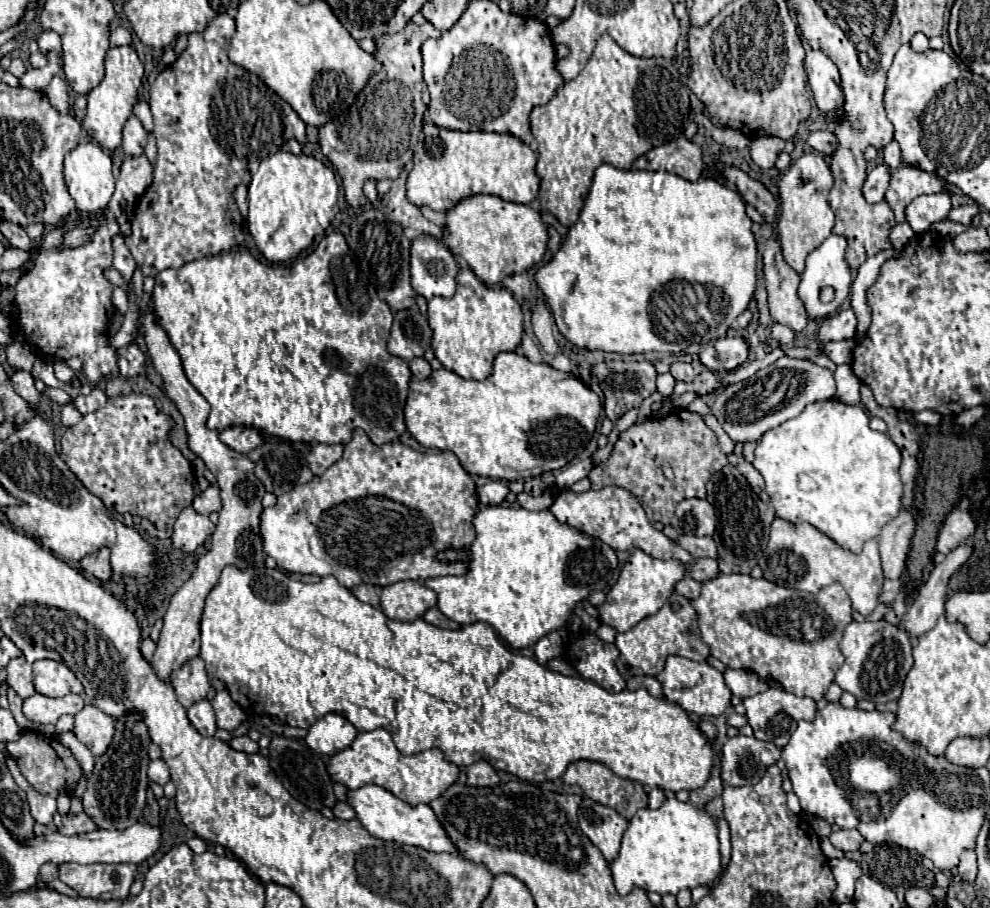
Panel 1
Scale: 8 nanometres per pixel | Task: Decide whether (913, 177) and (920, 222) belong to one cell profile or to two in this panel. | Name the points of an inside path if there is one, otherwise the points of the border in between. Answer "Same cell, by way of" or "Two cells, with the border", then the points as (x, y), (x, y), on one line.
Two cells, with the border (907, 222), (906, 208), (912, 203), (912, 200), (915, 200), (916, 198), (918, 198), (918, 196), (923, 195), (937, 194), (942, 192), (950, 193)

